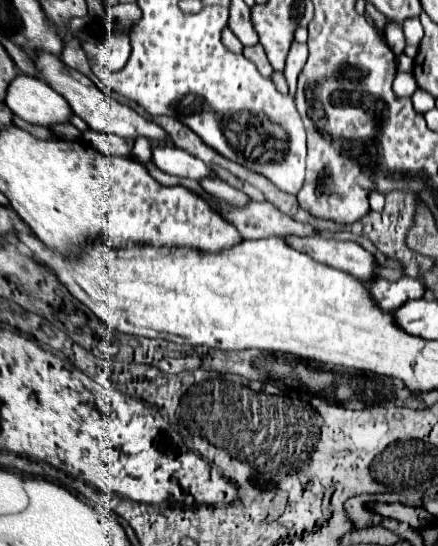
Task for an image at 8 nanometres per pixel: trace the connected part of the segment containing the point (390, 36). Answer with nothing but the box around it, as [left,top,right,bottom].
[385,20,405,54]

